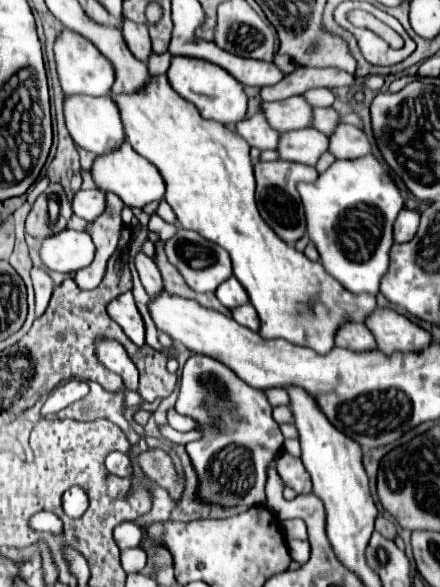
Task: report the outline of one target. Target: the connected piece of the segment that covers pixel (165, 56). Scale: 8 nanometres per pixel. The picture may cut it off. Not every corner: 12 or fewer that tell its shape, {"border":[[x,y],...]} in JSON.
{"border":[[152,53],[148,69],[154,75],[166,75],[172,63],[170,53]]}

